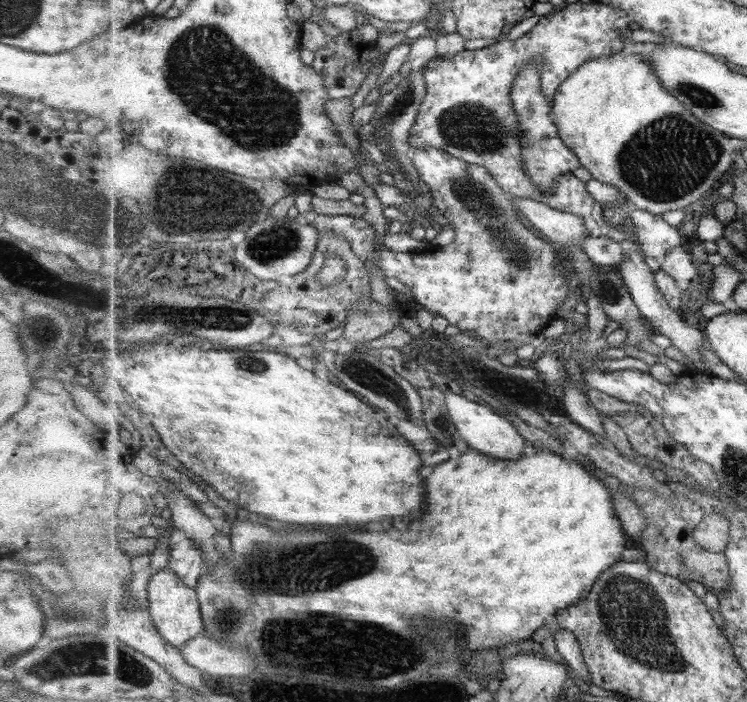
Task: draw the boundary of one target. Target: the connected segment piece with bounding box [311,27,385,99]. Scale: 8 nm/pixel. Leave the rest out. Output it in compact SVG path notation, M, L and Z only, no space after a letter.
M358 27L342 33L337 37L325 39L322 48L315 52L312 66L324 76L324 83L330 98L345 98L354 96L361 88L371 69L381 61L385 62L385 56L380 54L378 42L367 42L361 38Z

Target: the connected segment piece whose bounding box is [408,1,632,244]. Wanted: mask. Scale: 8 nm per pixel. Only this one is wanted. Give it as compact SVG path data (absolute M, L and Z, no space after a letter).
M577 1L556 13L539 17L538 23L518 39L503 39L499 42L491 42L481 50L465 49L453 58L438 57L433 59L424 70L427 94L417 113L415 126L410 130L408 143L413 148L439 148L465 162L488 168L497 180L497 184L501 185L501 188L513 198L533 199L557 210L577 214L579 218L585 220L585 226L587 226L590 236L608 236L624 244L628 236L623 230L613 227L607 221L603 204L597 202L596 198L588 192L587 182L585 183L583 180L579 180L577 176L567 172L557 177L553 189L547 191L547 193L533 184L531 176L528 175L524 167L523 144L520 144L519 139L517 139L517 136L520 135L520 128L518 128L516 109L513 108L511 94L512 84L516 82L516 76L520 75L524 66L531 59L539 59L542 62L540 66L541 86L552 106L552 100L557 90L585 62L619 53L623 50L621 29L625 30L631 20L632 17L629 16L629 13L620 8L613 8L599 2Z

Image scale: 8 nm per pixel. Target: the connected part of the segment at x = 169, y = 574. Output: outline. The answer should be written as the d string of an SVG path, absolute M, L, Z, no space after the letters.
M167 568L152 575L148 584L148 601L153 622L161 636L171 644L183 647L185 643L196 639L204 629L204 616L200 609L200 600L195 587L188 585L176 572Z

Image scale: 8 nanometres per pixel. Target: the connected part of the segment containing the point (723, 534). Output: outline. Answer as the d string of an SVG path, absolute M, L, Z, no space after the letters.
M708 512L695 529L695 540L709 552L724 552L731 541L730 526L728 515Z

